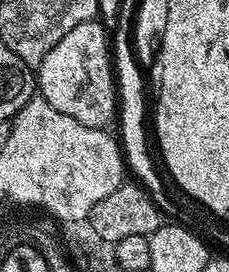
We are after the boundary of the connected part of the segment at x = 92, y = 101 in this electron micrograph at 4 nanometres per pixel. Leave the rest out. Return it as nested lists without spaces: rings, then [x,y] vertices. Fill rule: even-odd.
[[[94,21],[75,25],[36,64],[35,87],[44,102],[55,105],[67,117],[75,117],[79,125],[108,128],[119,111],[119,88],[115,82],[111,35],[105,24]]]

